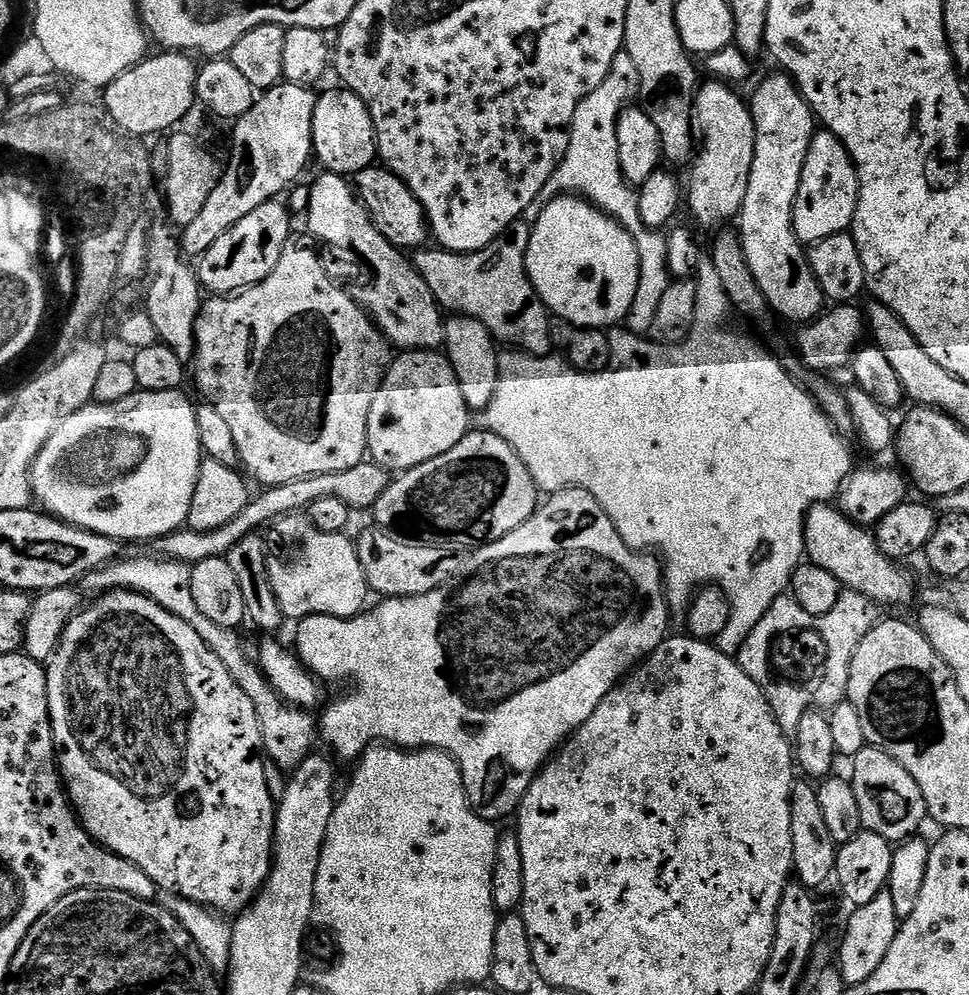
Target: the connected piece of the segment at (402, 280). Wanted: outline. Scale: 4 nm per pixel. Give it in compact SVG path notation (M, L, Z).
M332 172L320 174L313 184L308 188L308 206L306 217L308 216L308 228L324 244L329 244L332 248L337 248L342 255L348 256L352 264L357 264L364 272L372 275L372 285L368 288L362 304L369 316L376 321L377 328L384 334L385 340L389 345L395 346L400 350L436 350L444 342L444 322L445 313L442 311L440 303L434 298L430 286L418 274L415 263L408 260L401 249L395 248L387 238L374 226L370 214L360 203L359 196L356 195L353 185L345 177L335 176Z

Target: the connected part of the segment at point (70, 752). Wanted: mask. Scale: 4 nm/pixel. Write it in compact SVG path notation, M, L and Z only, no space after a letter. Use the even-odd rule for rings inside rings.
M127 590L105 592L97 595L93 600L96 601L89 608L88 605L81 607L76 617L68 623L60 639L60 645L56 647L56 653L52 655L52 659L46 665L48 674L48 713L50 714L50 722L52 723L52 740L56 743L58 767L68 793L68 798L72 801L73 809L76 815L79 816L81 824L84 825L84 829L96 839L97 844L101 844L104 848L109 848L114 854L126 858L126 862L134 862L134 866L138 866L138 870L142 870L142 874L146 874L146 878L150 878L155 882L160 892L173 892L182 898L190 898L190 902L198 902L202 906L211 908L213 912L239 914L248 908L252 901L260 895L260 891L264 889L268 875L272 872L272 857L274 855L274 841L276 838L276 809L278 805L273 800L273 789L268 789L268 772L264 769L266 756L264 753L263 736L259 726L258 714L255 713L254 703L250 702L250 698L246 694L242 694L242 686L238 686L238 682L234 682L230 670L226 670L226 666L222 666L218 654L211 652L206 646L206 642L202 642L198 630L194 630L194 626L182 622L182 618L170 614L170 610L158 606L158 602L154 602L148 596L143 596L140 592L130 592Z

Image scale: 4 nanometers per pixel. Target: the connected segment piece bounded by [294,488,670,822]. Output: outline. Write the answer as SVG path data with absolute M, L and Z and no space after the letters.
M564 488L560 492L551 493L545 500L548 501L545 504L543 501L536 513L522 522L522 526L518 526L518 530L510 530L510 534L506 534L506 538L498 538L498 542L477 547L471 553L470 564L473 569L480 568L480 572L474 573L469 580L461 579L451 590L442 587L421 596L384 598L379 601L377 608L369 607L359 616L305 616L295 625L294 651L312 671L312 675L321 682L329 680L332 684L340 684L343 680L349 680L352 683L352 692L334 701L328 709L325 707L324 717L320 716L318 720L318 732L322 740L324 738L342 759L359 761L369 747L377 742L405 750L447 752L460 768L464 789L473 810L483 820L497 822L519 809L526 790L535 782L536 775L552 759L557 749L584 725L594 710L598 710L598 702L606 698L608 691L616 687L637 665L647 660L650 653L666 639L670 632L670 609L664 591L661 561L655 555L633 550L618 534L614 522L610 522L610 514L602 510L594 494L581 488Z

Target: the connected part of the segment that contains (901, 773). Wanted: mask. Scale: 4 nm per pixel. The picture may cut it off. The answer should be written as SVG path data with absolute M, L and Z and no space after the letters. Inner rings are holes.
M866 746L858 755L851 757L852 789L854 798L858 798L858 810L866 822L872 820L920 820L928 816L928 807L918 790L918 782L890 754L881 748Z

